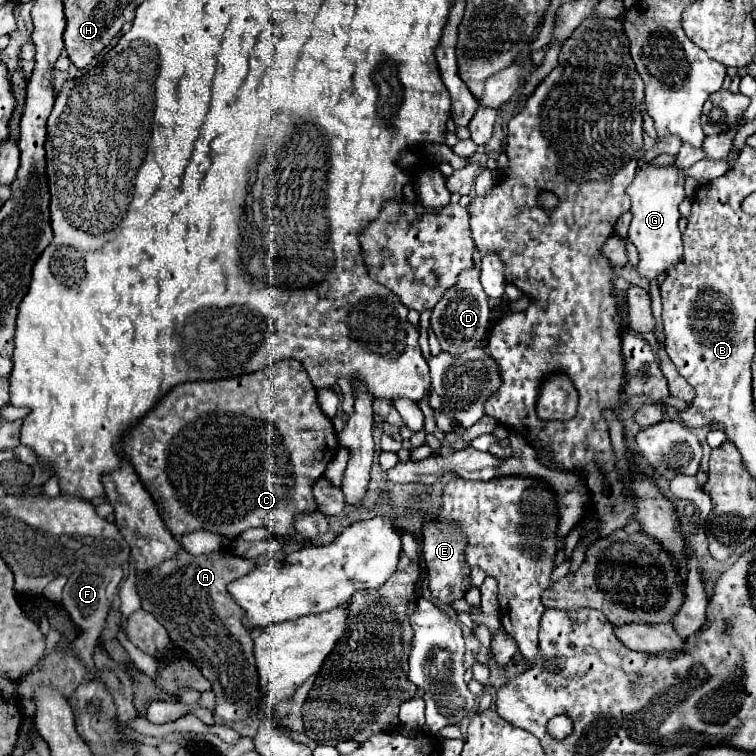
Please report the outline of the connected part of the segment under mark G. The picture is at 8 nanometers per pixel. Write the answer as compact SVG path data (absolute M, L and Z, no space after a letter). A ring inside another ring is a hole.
M643 162L635 174L635 180L631 182L631 186L627 186L633 212L633 220L629 226L629 240L639 250L641 260L637 264L637 270L647 280L657 278L661 272L673 266L683 254L681 232L677 228L679 220L677 206L685 198L683 186L687 176L689 172L677 166L653 166L651 162Z

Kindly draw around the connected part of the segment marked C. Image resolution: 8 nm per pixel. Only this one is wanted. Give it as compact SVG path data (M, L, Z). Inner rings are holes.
M279 360L269 364L267 368L251 374L241 374L239 378L225 378L225 380L199 380L199 382L183 382L173 386L133 428L129 428L123 434L123 452L133 464L135 472L139 474L145 490L151 494L159 516L163 518L165 528L177 538L181 534L193 532L193 530L207 530L215 532L227 538L237 538L241 532L253 526L265 526L269 532L277 536L291 536L295 534L293 528L293 514L307 514L307 510L315 510L317 504L313 500L313 482L323 476L323 470L327 464L333 460L337 454L337 438L335 438L335 428L331 420L323 414L323 410L317 404L317 392L307 378L307 372L303 366L295 360Z

